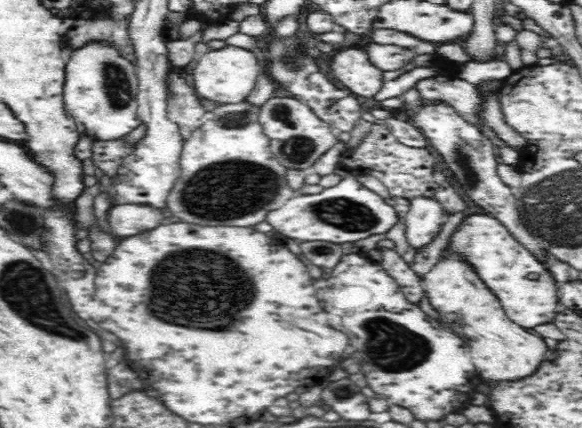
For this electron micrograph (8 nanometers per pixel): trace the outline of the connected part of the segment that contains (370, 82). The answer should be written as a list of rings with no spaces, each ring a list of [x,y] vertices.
[[[350,47],[336,51],[329,61],[333,76],[354,95],[372,97],[383,86],[383,72],[369,62],[363,50]]]

